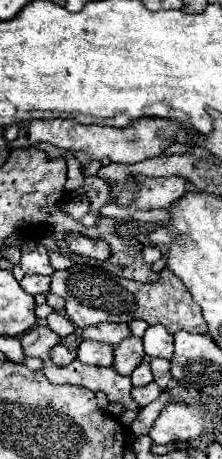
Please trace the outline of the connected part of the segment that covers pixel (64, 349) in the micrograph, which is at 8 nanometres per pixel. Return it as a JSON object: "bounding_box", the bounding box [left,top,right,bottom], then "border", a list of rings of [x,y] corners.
{"bounding_box":[51,342,75,366],"border":[[[59,342],[59,344],[53,346],[53,350],[51,350],[51,358],[53,358],[53,362],[55,362],[57,366],[67,366],[67,364],[71,364],[71,362],[75,360],[75,352],[73,352],[67,344]]]}

